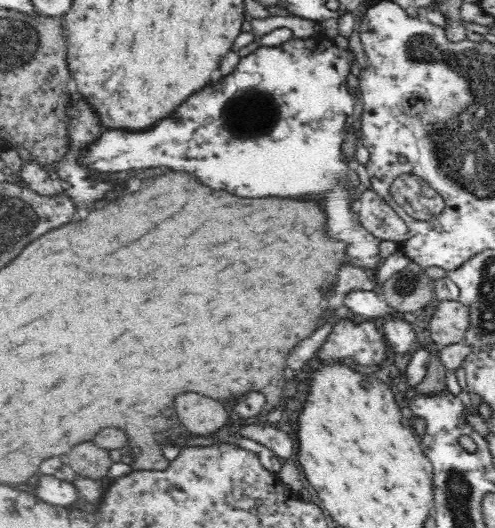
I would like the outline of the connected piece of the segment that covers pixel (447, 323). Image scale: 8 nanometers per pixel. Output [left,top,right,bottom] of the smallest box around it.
[429,300,469,347]

